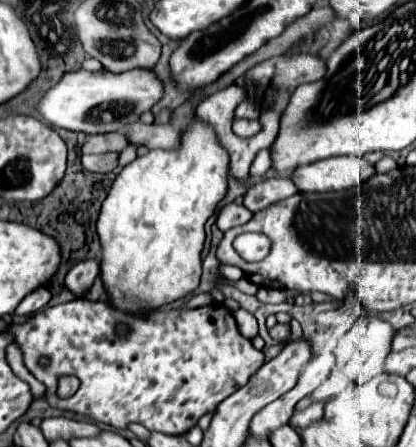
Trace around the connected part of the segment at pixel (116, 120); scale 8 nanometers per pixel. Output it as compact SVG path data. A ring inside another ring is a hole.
M135 68L121 74L101 72L69 72L53 86L37 104L39 114L53 126L85 132L85 134L107 134L121 132L149 112L163 96L163 82L153 70Z

